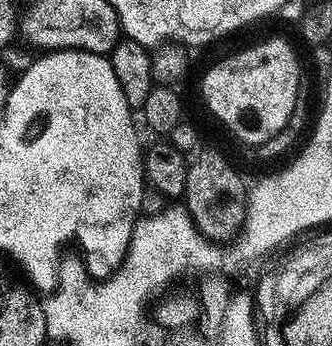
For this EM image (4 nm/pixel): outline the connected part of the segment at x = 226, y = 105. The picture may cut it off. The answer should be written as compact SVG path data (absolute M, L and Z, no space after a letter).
M268 38L265 42L256 42L221 62L216 62L204 74L200 82L200 94L208 105L208 110L237 138L251 148L257 148L270 140L275 133L281 132L290 120L292 113L296 112L295 102L298 96L300 77L300 62L292 51L292 46L284 38Z

